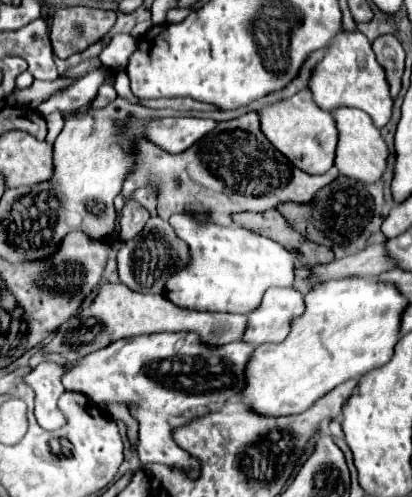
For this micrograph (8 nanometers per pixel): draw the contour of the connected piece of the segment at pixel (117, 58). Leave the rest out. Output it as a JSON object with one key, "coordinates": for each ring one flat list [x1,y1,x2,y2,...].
{"coordinates":[[114,35,110,45,106,45,104,51,100,53,100,63,104,69,116,75,126,69,128,57,132,55,134,49,136,49,136,39,132,35]]}

